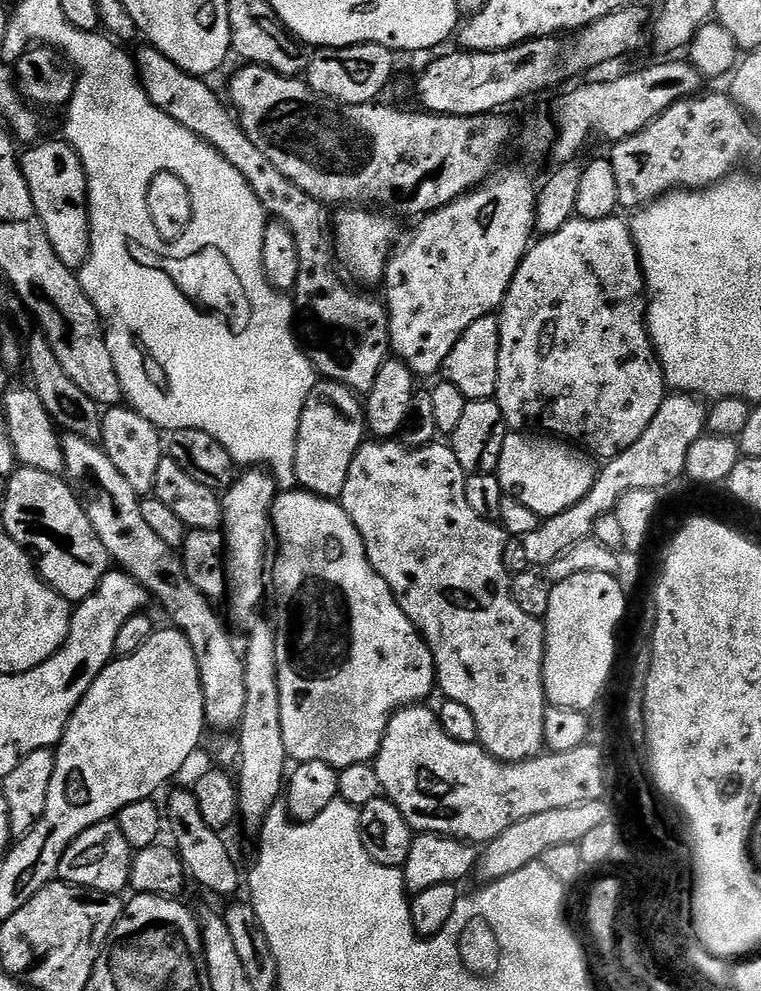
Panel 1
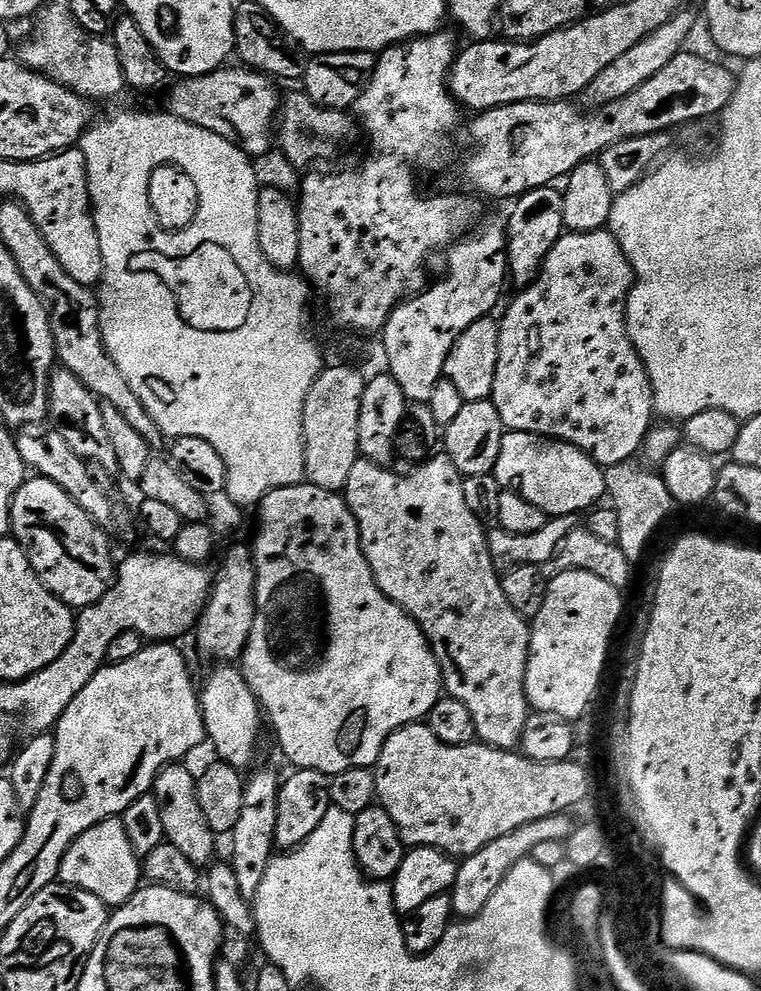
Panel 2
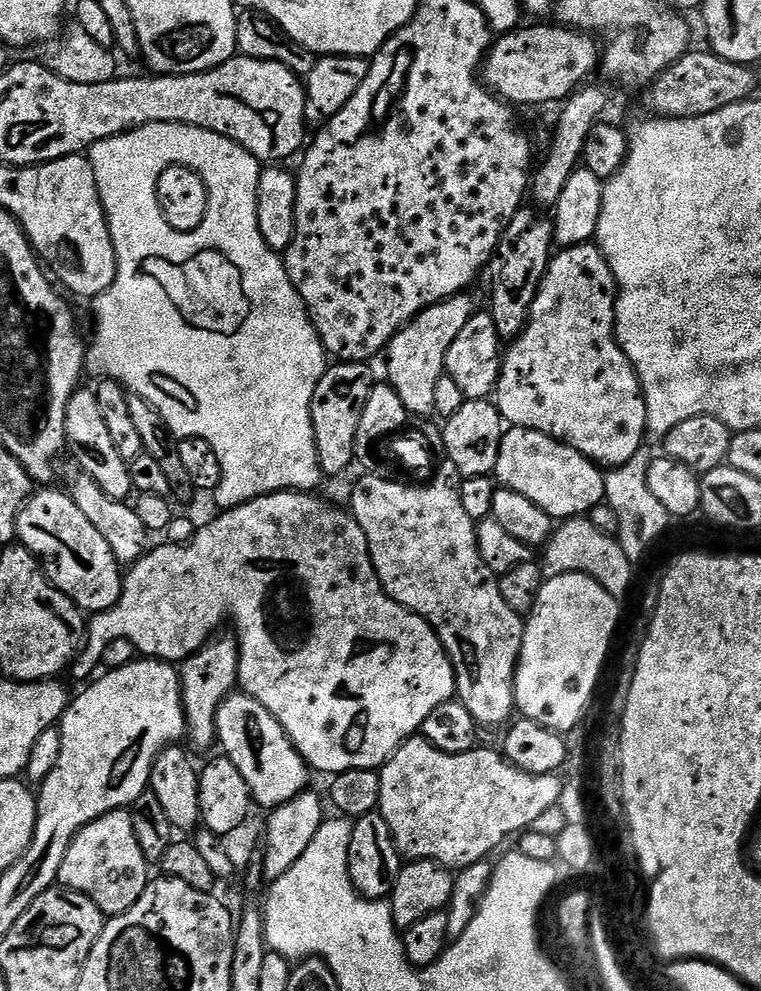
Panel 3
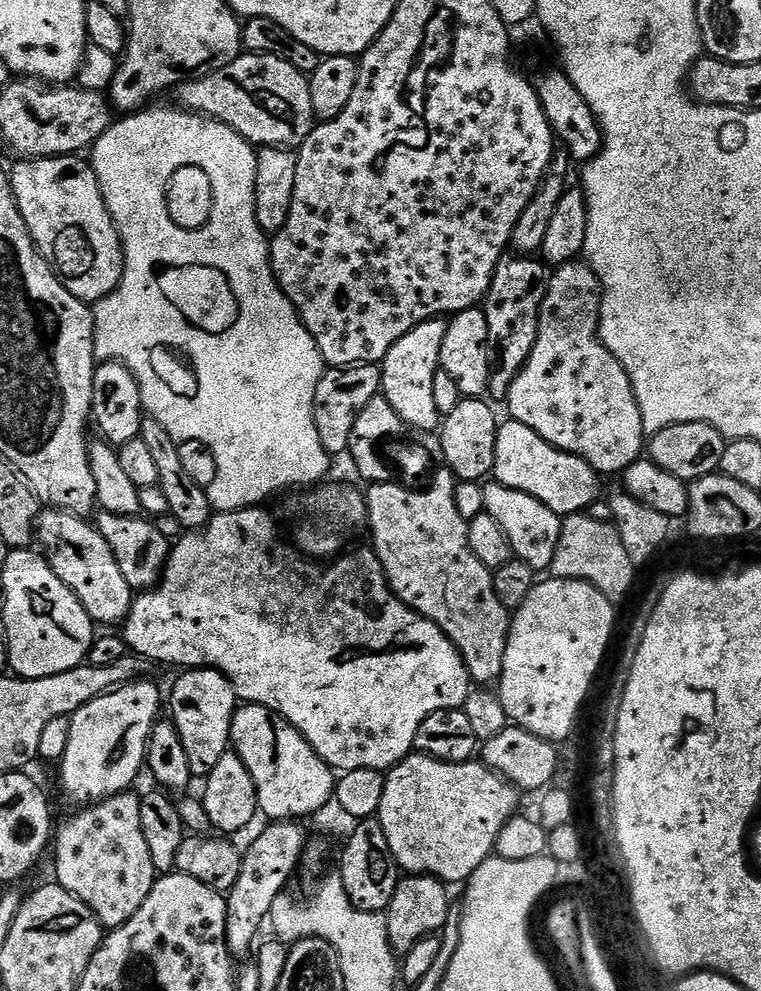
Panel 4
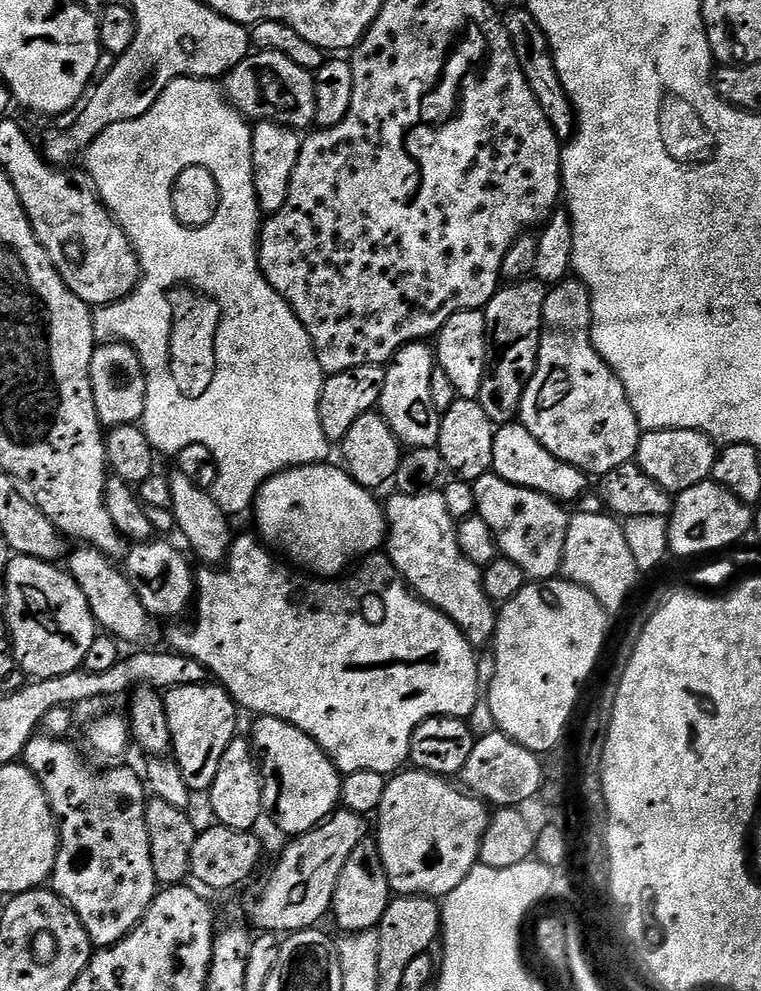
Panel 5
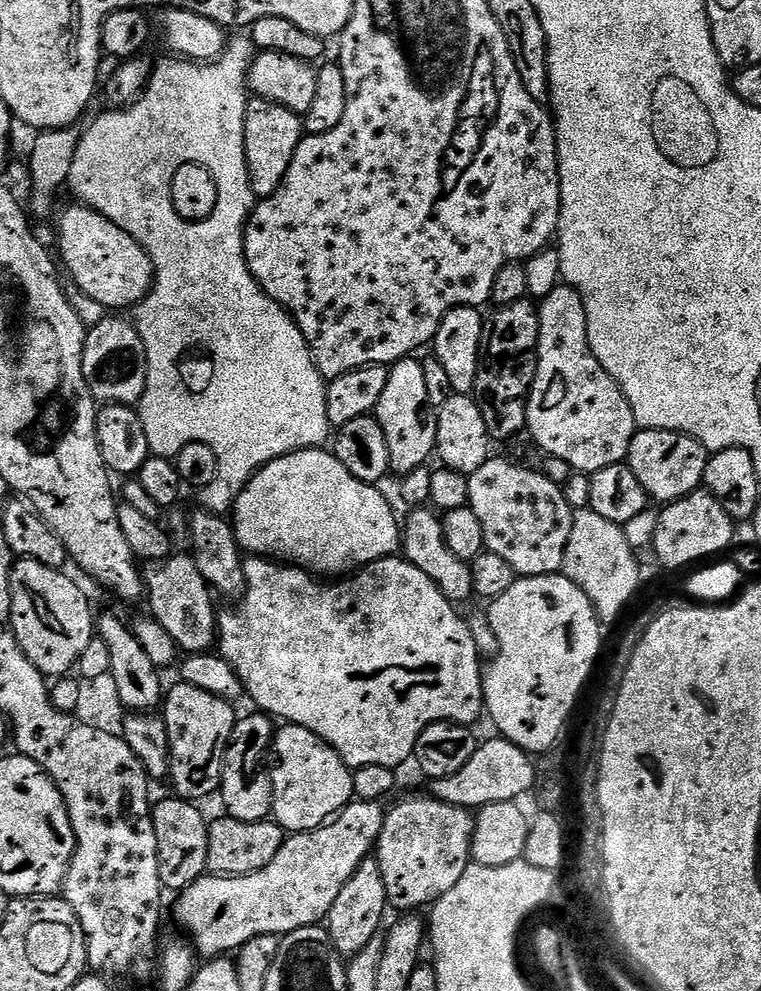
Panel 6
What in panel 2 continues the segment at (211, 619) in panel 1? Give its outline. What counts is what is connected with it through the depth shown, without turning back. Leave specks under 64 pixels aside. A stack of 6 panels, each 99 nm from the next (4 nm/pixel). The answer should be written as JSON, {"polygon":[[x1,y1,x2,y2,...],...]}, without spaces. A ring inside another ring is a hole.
{"polygon":[[216,666,212,673,208,676,204,688,199,693,200,711,204,713,204,731,207,739,212,740,212,744,216,747,216,752,221,761,233,766,245,766,252,760,252,755,256,752,256,739,260,736,260,720,262,724,262,709,260,701,252,692,247,680,244,679,244,673,236,666]]}

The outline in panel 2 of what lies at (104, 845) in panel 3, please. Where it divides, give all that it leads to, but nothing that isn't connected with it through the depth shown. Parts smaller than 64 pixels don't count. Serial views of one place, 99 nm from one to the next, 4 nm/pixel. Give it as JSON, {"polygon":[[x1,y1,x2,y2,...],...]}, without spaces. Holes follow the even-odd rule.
{"polygon":[[123,819,104,820,83,832,66,850,60,863,58,880,61,884,94,894,94,898,98,898,112,910,130,902,130,898,134,898,134,894,142,886,142,860,136,855,134,846,130,846]]}

